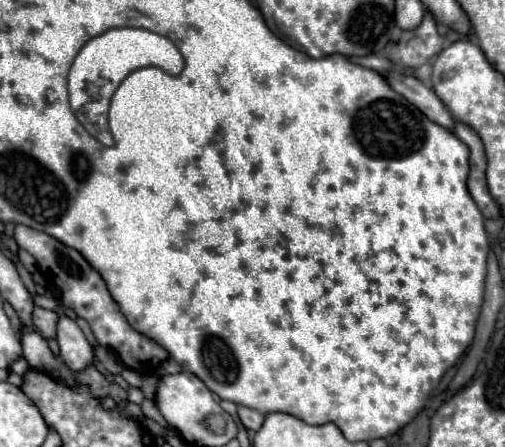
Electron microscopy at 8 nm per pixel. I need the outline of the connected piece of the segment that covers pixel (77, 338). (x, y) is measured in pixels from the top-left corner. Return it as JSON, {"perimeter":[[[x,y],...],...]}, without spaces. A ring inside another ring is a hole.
{"perimeter":[[[62,316],[58,322],[58,338],[56,340],[60,344],[60,358],[64,360],[64,364],[70,370],[82,372],[90,364],[94,364],[92,346],[88,344],[88,340],[82,334],[82,330],[78,328],[78,324],[74,320],[70,320],[68,316]]]}

